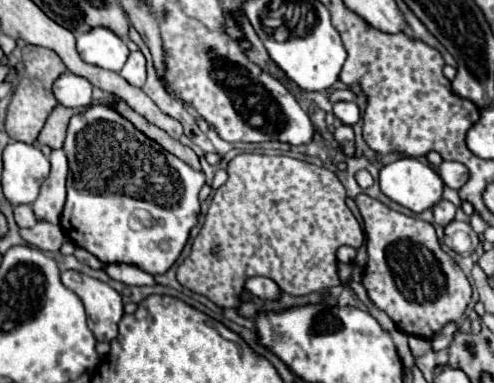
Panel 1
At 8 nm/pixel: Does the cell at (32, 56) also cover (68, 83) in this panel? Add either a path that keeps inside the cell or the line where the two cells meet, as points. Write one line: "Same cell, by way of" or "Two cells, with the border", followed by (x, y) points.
Two cells, with the border (58, 104), (58, 101), (57, 99), (55, 99), (52, 88), (55, 84), (55, 81), (61, 75), (63, 75), (63, 73), (68, 72)

